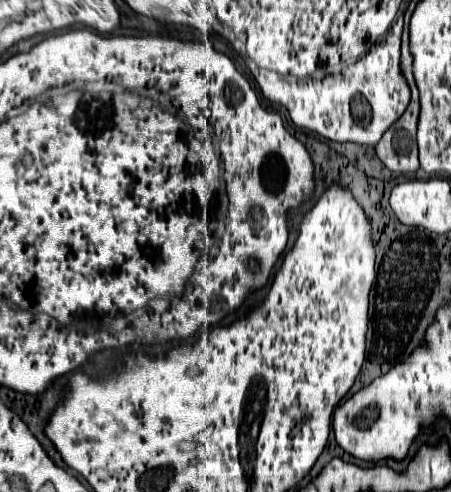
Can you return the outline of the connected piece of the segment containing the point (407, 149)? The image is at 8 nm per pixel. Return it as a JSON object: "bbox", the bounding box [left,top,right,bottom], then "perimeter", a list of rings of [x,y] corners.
{"bbox":[376,87,420,173],"perimeter":[[[412,87],[412,101],[406,113],[386,131],[386,135],[376,145],[378,159],[398,173],[412,173],[420,169],[418,147],[416,147],[416,127],[420,115],[418,89]]]}

